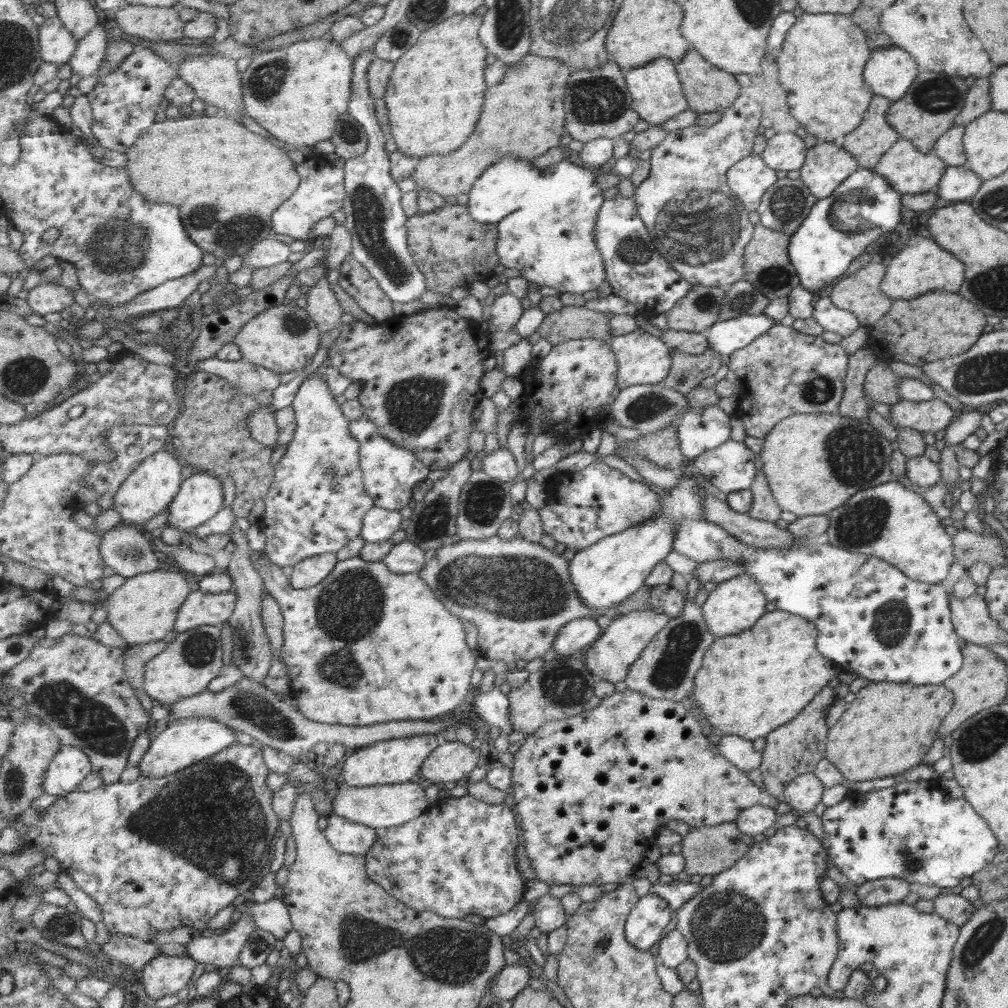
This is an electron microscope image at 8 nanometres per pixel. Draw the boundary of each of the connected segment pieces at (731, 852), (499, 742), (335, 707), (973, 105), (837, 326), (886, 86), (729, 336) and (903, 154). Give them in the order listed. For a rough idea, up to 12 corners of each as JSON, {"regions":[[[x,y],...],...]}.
{"regions":[[[734,822],[691,827],[682,841],[689,875],[728,870],[752,848]],[[499,688],[478,691],[469,708],[498,730],[494,753],[515,748],[511,698]],[[268,568],[290,695],[368,726],[460,713],[476,656],[420,573]],[[988,78],[973,79],[955,127],[991,110]],[[817,298],[812,317],[824,331],[850,336],[861,325],[853,312]],[[892,46],[870,53],[863,77],[893,102],[920,71]],[[760,314],[718,320],[708,349],[730,355],[778,324]],[[899,139],[869,170],[900,194],[938,188],[948,165]]]}

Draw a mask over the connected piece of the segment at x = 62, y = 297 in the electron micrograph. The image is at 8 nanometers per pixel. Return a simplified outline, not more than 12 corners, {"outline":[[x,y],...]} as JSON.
{"outline":[[43,282],[28,302],[40,315],[62,312],[76,302],[74,292]]}

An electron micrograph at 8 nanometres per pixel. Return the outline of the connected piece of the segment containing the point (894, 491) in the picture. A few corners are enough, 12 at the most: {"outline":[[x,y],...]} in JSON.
{"outline":[[897,480],[827,517],[830,544],[941,583],[952,535]]}

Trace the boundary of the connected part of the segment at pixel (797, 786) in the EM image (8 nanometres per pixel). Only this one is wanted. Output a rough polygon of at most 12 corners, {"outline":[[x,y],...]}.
{"outline":[[813,772],[792,779],[780,800],[795,812],[820,804],[822,781]]}

